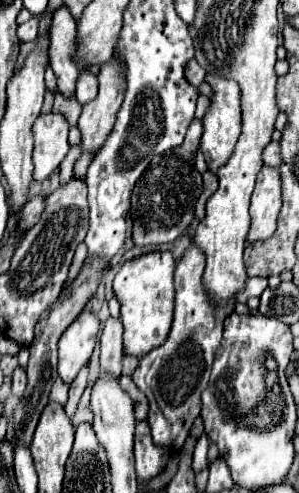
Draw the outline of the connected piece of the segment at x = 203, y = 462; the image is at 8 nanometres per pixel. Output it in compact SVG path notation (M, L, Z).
M201 433L201 437L197 439L197 445L195 445L195 451L193 451L193 471L195 473L209 467L207 451L209 451L209 437L207 437L207 433Z

